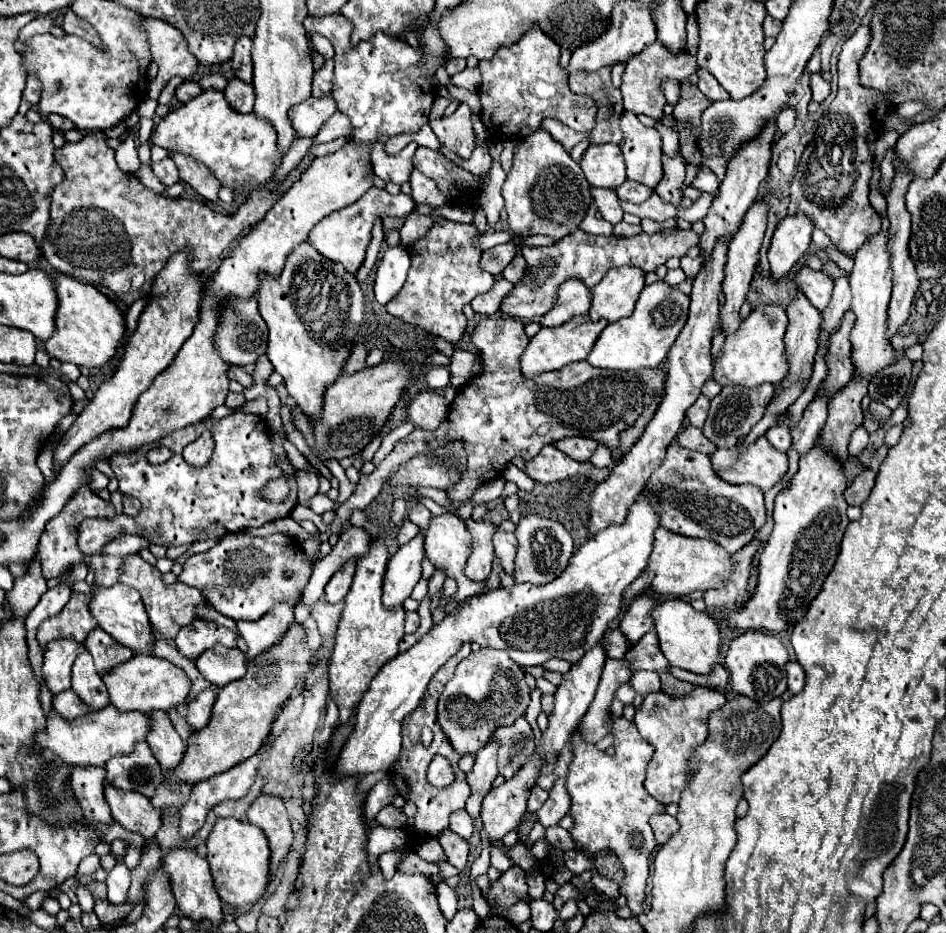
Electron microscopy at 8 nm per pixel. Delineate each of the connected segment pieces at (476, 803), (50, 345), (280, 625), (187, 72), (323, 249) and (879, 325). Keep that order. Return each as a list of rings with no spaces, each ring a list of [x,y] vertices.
[[[491,742],[487,744],[485,748],[481,748],[477,752],[477,760],[475,760],[475,768],[473,772],[467,774],[467,782],[469,782],[469,788],[471,788],[471,796],[467,800],[467,814],[477,820],[479,818],[479,810],[481,810],[481,802],[485,798],[485,794],[491,790],[491,784],[497,776],[497,766],[495,766],[495,752],[497,752],[497,746]]]
[[[53,276],[59,290],[59,308],[55,316],[55,334],[45,342],[47,354],[77,366],[101,368],[111,362],[125,342],[125,318],[119,306],[101,294],[93,284],[69,276]]]
[[[285,600],[275,604],[275,608],[267,612],[267,616],[261,616],[255,622],[247,622],[247,620],[235,622],[237,630],[241,632],[241,636],[249,646],[249,658],[255,658],[257,654],[273,646],[287,632],[289,624],[293,622],[293,610],[295,606],[287,604]]]
[[[147,18],[143,26],[149,36],[151,56],[159,64],[157,78],[147,84],[147,96],[155,98],[155,92],[161,92],[171,78],[175,76],[181,76],[183,80],[193,78],[193,74],[199,68],[199,62],[189,52],[183,34],[175,26],[157,18]]]
[[[375,186],[365,192],[359,202],[341,208],[333,214],[329,214],[327,218],[323,218],[323,222],[319,222],[313,232],[309,234],[307,242],[311,246],[315,246],[325,258],[333,260],[333,262],[341,262],[349,272],[357,272],[357,268],[363,264],[365,260],[365,250],[371,242],[371,228],[373,228],[373,220],[377,216],[393,216],[393,218],[405,218],[409,212],[415,210],[413,198],[407,194],[391,195],[385,189],[379,189]]]
[[[887,232],[875,234],[869,242],[865,242],[855,252],[855,268],[849,276],[853,300],[851,310],[857,320],[849,334],[851,340],[851,360],[855,366],[855,376],[873,378],[883,368],[891,366],[897,360],[897,350],[887,338],[887,304],[891,298],[891,268],[889,268],[889,252],[887,252]]]

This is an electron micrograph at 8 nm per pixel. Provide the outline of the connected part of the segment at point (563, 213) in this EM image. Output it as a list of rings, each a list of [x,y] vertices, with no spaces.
[[[539,126],[519,144],[513,156],[513,166],[501,188],[505,198],[507,224],[515,234],[547,234],[559,240],[579,228],[591,204],[589,188],[591,186],[585,180],[579,164],[563,146],[559,146],[553,136],[549,136],[547,130],[543,130],[543,126]]]

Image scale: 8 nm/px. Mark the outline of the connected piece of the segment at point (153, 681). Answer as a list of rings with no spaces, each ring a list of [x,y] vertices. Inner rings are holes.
[[[153,654],[135,656],[127,664],[119,664],[119,668],[103,674],[101,678],[107,686],[111,704],[123,712],[131,710],[139,710],[143,714],[151,714],[155,710],[169,712],[183,704],[191,690],[191,680],[181,668],[175,668],[169,660],[163,660]]]

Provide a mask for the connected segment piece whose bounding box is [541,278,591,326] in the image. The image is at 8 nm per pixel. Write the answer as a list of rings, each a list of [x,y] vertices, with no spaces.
[[[579,278],[565,280],[557,290],[557,304],[541,318],[543,326],[559,326],[573,316],[589,312],[591,290]]]

